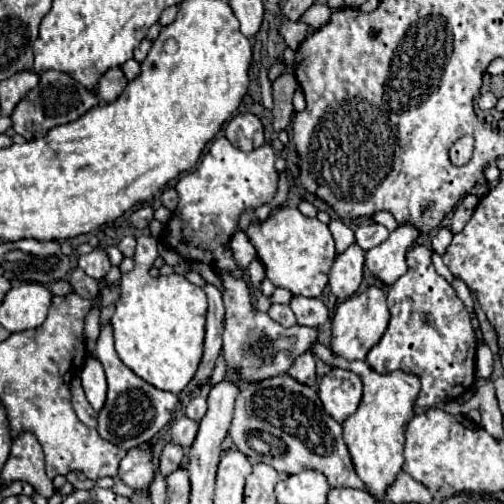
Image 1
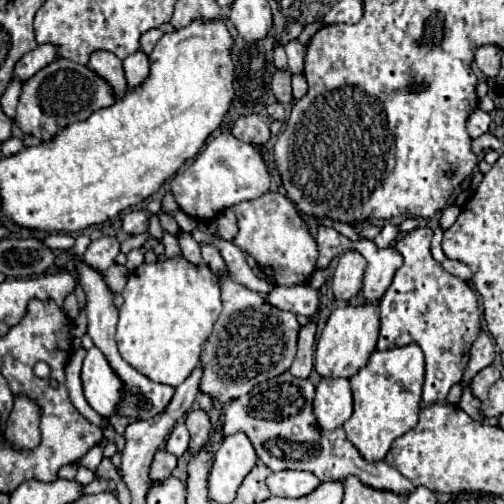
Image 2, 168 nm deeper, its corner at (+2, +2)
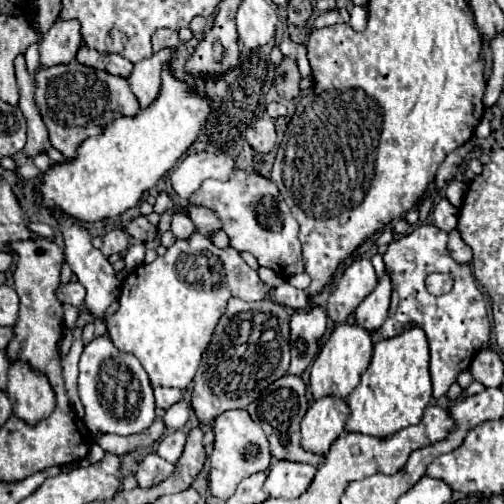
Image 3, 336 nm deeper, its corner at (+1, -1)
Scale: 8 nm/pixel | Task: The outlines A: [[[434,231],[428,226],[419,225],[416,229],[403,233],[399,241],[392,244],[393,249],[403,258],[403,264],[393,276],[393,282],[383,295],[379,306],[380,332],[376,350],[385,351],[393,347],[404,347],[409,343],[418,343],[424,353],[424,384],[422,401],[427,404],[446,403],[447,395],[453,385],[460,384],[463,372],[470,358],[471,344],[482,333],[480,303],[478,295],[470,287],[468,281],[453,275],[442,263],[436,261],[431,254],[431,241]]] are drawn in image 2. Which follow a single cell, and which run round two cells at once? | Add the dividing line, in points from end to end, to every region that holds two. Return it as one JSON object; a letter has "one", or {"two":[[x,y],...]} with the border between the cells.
{"A":"one"}

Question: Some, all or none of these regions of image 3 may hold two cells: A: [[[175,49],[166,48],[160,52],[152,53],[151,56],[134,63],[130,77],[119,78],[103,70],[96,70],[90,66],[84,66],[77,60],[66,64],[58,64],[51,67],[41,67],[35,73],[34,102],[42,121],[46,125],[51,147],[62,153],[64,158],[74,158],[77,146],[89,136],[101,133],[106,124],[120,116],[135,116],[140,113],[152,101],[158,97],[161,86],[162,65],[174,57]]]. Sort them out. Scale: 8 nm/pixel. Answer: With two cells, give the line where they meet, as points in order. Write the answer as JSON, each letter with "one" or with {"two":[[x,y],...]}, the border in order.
{"A":{"two":[[128,79],[127,82],[130,90],[141,108]]}}

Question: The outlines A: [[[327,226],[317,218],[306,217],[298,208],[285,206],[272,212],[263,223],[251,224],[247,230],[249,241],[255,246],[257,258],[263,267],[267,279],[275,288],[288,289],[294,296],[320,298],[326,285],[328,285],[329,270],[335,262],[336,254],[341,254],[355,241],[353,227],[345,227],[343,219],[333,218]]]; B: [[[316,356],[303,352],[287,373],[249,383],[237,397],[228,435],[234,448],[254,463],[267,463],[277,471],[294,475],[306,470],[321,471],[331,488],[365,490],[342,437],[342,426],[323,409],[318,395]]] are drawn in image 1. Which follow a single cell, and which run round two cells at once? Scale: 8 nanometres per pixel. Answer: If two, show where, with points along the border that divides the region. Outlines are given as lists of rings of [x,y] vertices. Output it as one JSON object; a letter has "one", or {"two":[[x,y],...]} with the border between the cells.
{"A":{"two":[[328,226],[328,230],[332,234],[336,253]]},"B":{"two":[[287,373],[298,382],[306,384],[316,391]]}}

